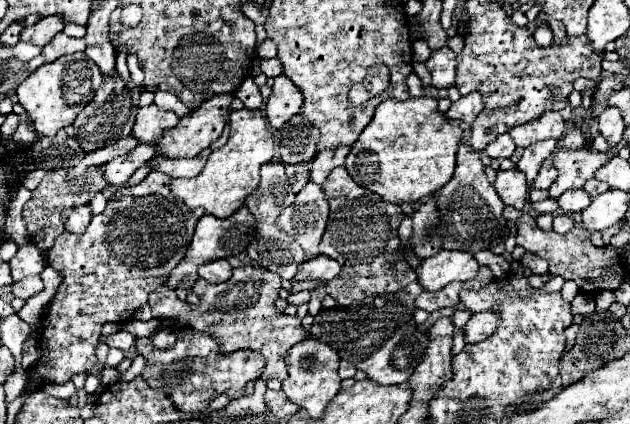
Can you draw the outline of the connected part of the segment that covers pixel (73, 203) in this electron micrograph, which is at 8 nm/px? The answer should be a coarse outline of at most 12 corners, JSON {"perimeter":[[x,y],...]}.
{"perimeter":[[102,168],[64,182],[66,170],[48,172],[24,204],[34,236],[46,230],[42,250],[64,232],[62,212],[106,188]]}

